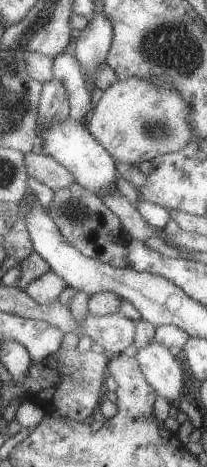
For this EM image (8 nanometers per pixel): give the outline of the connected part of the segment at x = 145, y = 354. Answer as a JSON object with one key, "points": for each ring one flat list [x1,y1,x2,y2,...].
{"points":[[155,340,137,350,138,360,145,381,158,395,172,402,181,402,183,395,183,368,169,347]]}

